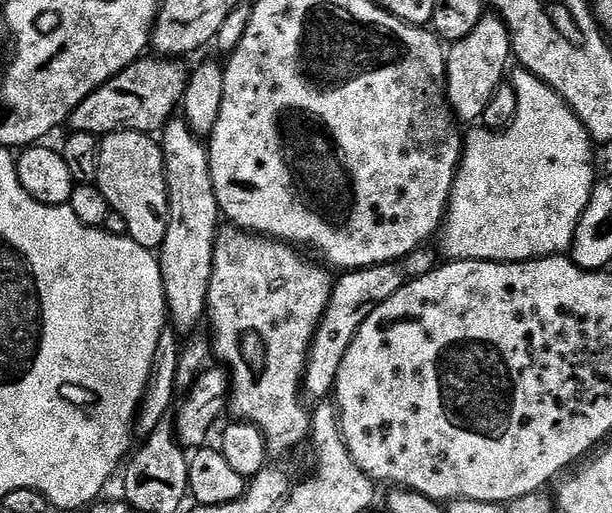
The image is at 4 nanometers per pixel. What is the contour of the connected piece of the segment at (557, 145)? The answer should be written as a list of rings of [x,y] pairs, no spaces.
[[[523,68],[516,70],[511,84],[517,96],[515,119],[508,127],[500,131],[477,127],[473,134],[466,136],[461,150],[461,167],[449,196],[449,207],[445,210],[445,219],[439,230],[441,249],[446,258],[455,261],[533,261],[536,257],[555,257],[564,254],[570,248],[576,227],[581,221],[584,209],[592,199],[595,176],[593,177],[594,142],[577,116],[569,110],[569,104],[547,83],[540,81],[533,73]]]

